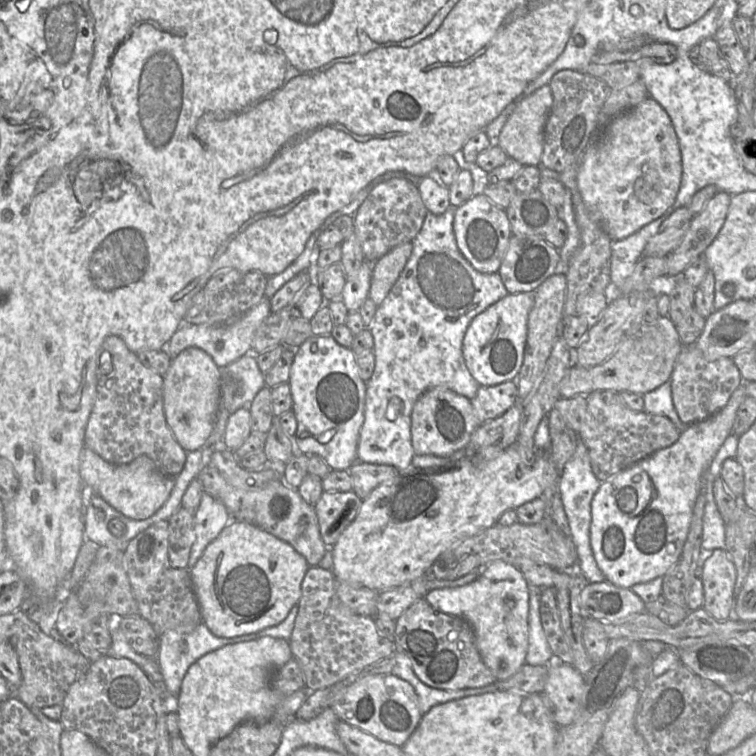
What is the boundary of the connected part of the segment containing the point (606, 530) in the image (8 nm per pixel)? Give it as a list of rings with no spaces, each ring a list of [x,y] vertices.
[[[742,384],[728,403],[709,418],[687,425],[678,440],[601,482],[591,501],[590,544],[606,581],[623,588],[648,582],[664,574],[679,558],[690,528],[693,508],[702,479],[717,451],[731,434],[737,410],[747,397]]]

